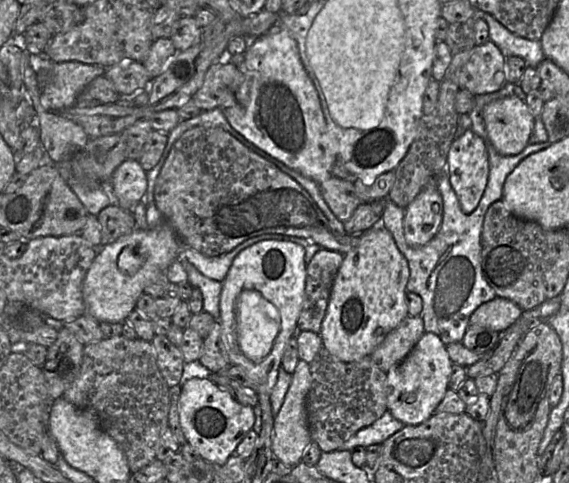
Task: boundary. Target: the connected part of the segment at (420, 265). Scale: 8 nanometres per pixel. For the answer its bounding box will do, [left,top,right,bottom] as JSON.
[380,82,551,345]

